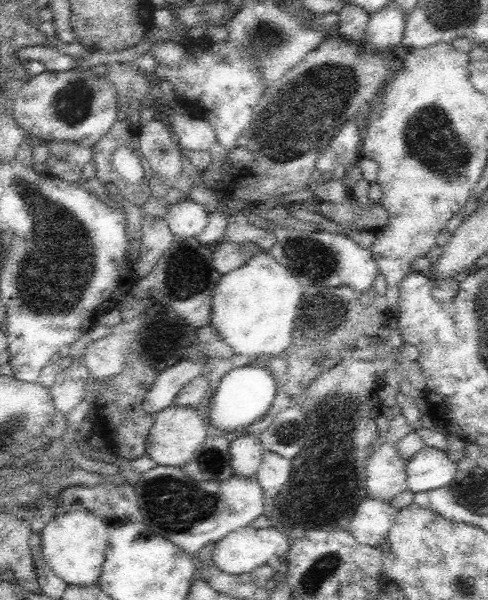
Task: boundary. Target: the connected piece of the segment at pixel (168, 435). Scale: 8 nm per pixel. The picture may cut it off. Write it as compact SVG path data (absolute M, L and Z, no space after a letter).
M175 404L153 415L153 425L146 441L146 453L158 465L182 467L195 457L195 453L210 434L210 426L205 423L196 408L181 407Z

